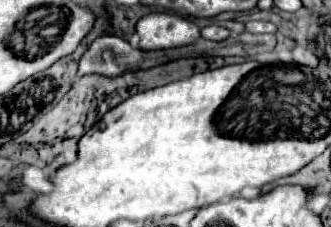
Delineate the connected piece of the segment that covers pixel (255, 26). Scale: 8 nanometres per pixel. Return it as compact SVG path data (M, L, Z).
M248 21L246 29L250 33L276 33L276 25L268 21Z

